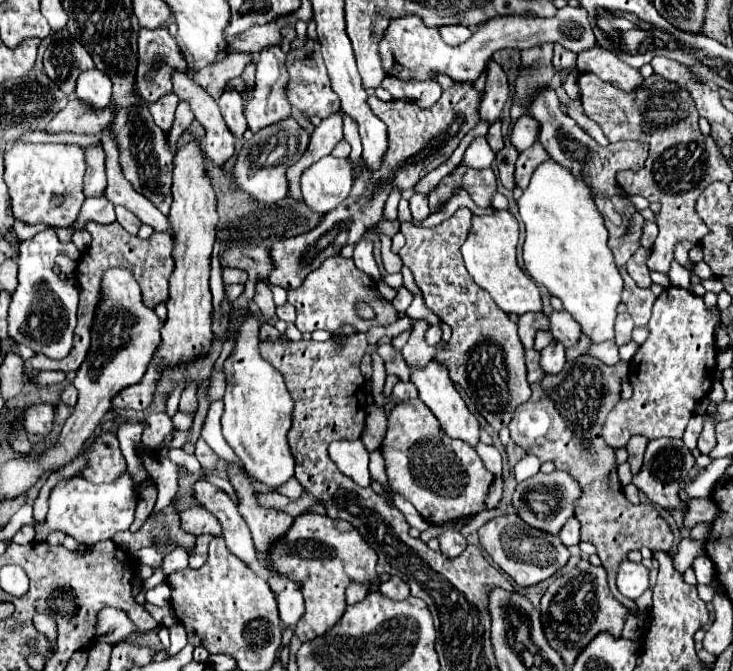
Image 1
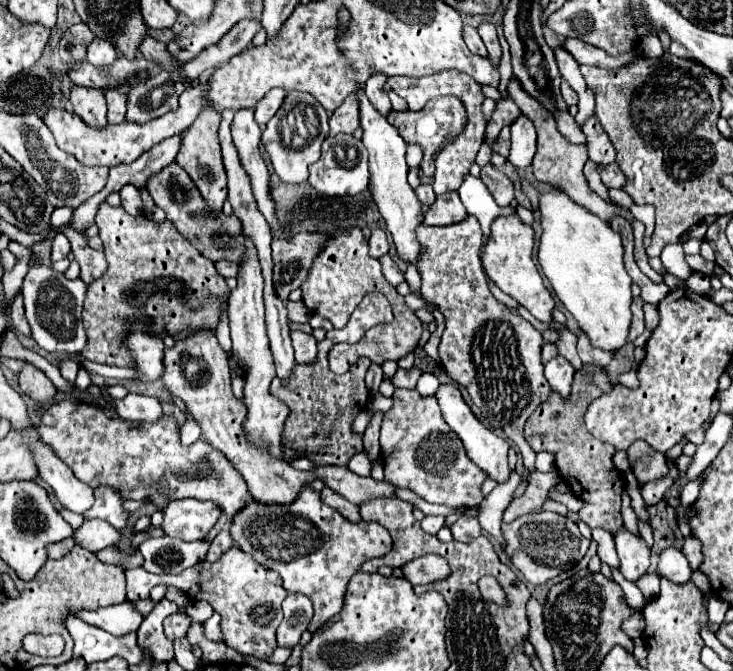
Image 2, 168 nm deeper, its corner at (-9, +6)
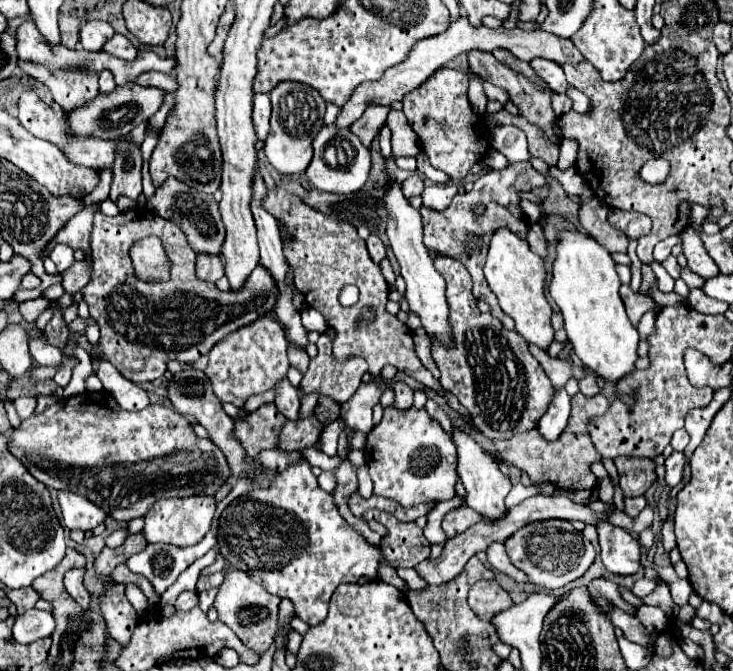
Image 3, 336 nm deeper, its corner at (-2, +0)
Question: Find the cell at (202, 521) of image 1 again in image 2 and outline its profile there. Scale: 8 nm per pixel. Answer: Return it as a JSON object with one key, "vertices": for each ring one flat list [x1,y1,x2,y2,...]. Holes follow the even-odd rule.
{"vertices":[[178,499,172,501,164,511,162,529,170,537,180,537,184,541,198,541,208,535,220,517,220,507,212,501]]}

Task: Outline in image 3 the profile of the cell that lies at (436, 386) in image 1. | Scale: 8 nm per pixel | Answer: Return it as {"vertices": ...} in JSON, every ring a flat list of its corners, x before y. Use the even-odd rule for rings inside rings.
{"vertices":[[453,427,453,443,457,445,457,457,459,457,459,463,457,463,457,473,463,481,463,487,467,489,467,499,465,503,475,509,477,513,481,513,483,517,487,519,497,519,505,513,505,497,511,489,511,481,507,475,501,473,499,469,499,459,485,451,469,433,465,433,463,429,459,427]]}

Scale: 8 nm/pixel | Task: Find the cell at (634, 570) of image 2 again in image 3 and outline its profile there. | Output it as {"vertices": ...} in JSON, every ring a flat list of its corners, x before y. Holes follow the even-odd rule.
{"vertices":[[601,519,597,525,603,565,615,575,633,575,639,571,639,543,617,525]]}

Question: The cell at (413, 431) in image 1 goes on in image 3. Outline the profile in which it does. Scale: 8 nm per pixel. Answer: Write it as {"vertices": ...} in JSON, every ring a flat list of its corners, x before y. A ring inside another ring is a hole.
{"vertices":[[385,407,383,419,371,429,365,443,365,461,373,479,373,493,389,497,403,507,443,503,453,499,457,485,457,451,451,437,427,409]]}

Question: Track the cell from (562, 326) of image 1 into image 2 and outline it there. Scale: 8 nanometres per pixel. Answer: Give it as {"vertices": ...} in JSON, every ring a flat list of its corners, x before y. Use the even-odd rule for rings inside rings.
{"vertices":[[584,333,578,337,578,353,580,353,582,363,586,363,586,365,598,365,598,367,606,367,610,363,610,359,614,357,614,353,610,353,610,351,594,349]]}

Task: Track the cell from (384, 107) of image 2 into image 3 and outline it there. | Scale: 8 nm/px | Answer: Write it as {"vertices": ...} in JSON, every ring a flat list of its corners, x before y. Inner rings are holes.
{"vertices":[[369,105,365,109,365,113,361,115,361,119,355,121,353,127,349,127,365,147,371,145,371,141,377,137,379,129,385,125,385,119,387,119,387,113,389,113,389,107,385,105]]}

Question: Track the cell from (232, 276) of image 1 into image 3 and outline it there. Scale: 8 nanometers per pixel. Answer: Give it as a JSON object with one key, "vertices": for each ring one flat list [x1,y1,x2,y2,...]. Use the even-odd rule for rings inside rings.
{"vertices":[[197,255,197,277,203,281,217,281,223,277,223,263,215,255]]}

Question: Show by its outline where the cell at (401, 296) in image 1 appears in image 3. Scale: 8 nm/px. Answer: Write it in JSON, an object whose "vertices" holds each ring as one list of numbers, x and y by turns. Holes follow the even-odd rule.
{"vertices":[[419,327,418,329,414,330,412,333,412,339,414,342,415,352,423,365,431,371,432,375,436,378,440,378,440,371,434,362,431,356,431,345,430,340,424,330,424,328]]}

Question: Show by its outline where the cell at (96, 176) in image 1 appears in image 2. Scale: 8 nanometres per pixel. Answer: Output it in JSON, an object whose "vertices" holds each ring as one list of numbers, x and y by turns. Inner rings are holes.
{"vertices":[[74,85,70,89,70,103,76,115,80,115,92,127,104,127,106,121,106,99,100,89]]}

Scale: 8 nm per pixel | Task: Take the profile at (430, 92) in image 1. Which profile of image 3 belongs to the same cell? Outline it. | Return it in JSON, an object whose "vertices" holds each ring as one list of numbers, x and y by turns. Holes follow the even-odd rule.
{"vertices":[[441,67,433,77,429,77,423,85,413,89,403,97,403,113,419,135,423,151,427,153,431,165,449,175,451,181,461,181,469,175,473,163,481,161,481,157,489,149,489,133,483,127,483,119,471,111,471,103,467,99,469,79,465,73]]}

